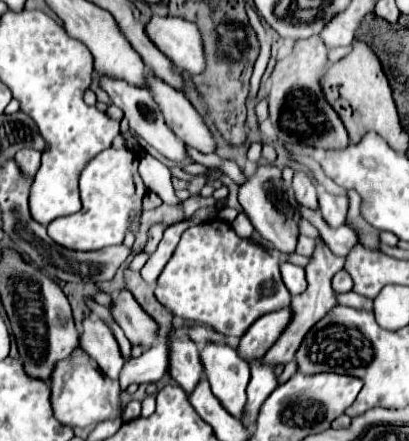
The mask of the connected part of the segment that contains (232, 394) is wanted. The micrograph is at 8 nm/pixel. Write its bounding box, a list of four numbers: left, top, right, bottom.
[199,343,249,419]

